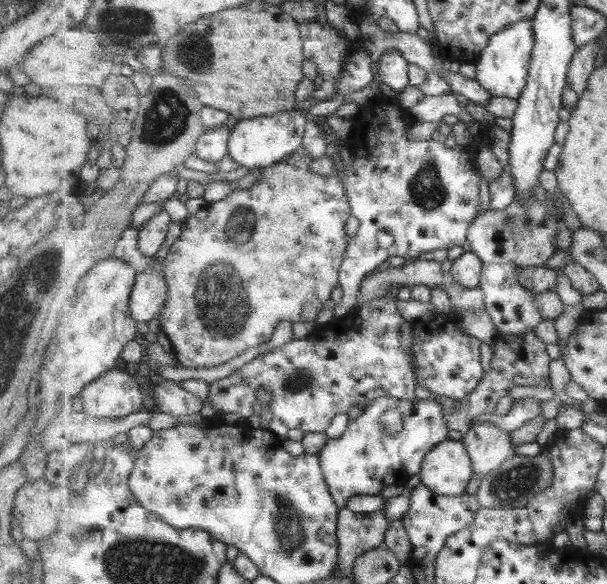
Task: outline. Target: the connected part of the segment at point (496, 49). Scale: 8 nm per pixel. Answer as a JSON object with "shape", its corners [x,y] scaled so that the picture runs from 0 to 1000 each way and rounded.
{"shape":[[[858,34],[837,45],[835,50],[807,63],[802,80],[794,86],[787,104],[781,110],[768,108],[756,111],[755,123],[761,116],[779,118],[778,132],[792,140],[811,164],[855,170],[868,147],[873,108],[876,108],[876,89],[881,84],[881,48],[878,34]]]}

